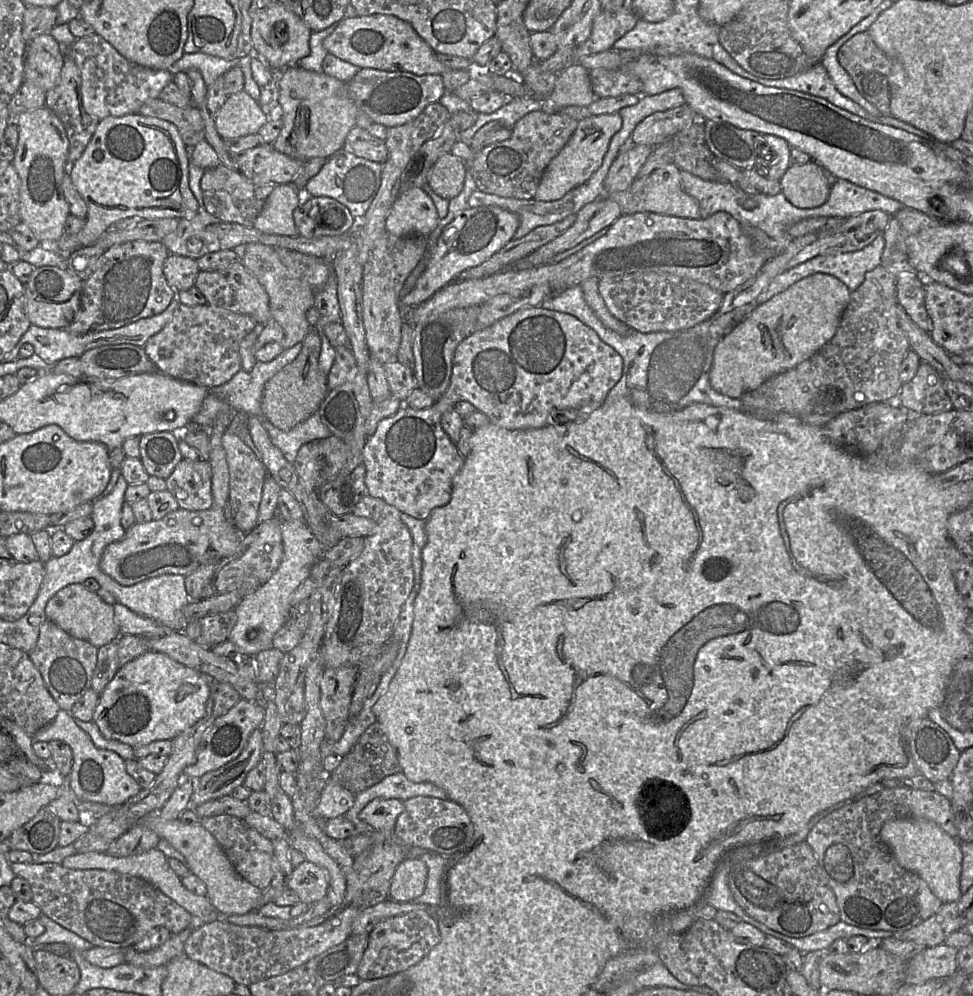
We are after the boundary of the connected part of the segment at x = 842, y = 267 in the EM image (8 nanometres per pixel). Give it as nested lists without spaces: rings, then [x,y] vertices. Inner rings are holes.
[[[878,236],[871,244],[864,247],[861,250],[848,253],[837,253],[837,254],[826,254],[816,256],[798,266],[776,276],[768,285],[768,287],[762,291],[754,302],[744,305],[730,312],[730,316],[735,321],[736,325],[739,325],[749,313],[756,309],[759,305],[770,300],[772,297],[780,294],[781,292],[788,289],[791,285],[796,282],[816,273],[823,273],[834,276],[843,282],[849,289],[850,292],[855,291],[864,281],[867,272],[873,270],[877,266],[881,265],[881,257],[884,250],[885,242],[882,236]]]

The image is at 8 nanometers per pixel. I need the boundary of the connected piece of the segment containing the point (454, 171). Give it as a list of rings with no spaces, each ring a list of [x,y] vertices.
[[[451,153],[442,155],[427,176],[427,185],[438,196],[450,200],[464,187],[465,162]]]

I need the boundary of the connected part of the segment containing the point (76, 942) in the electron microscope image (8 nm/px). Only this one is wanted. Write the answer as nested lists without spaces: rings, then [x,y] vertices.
[[[41,914],[38,919],[44,925],[45,930],[40,936],[29,940],[36,949],[34,953],[39,949],[38,946],[56,942],[66,943],[78,951],[87,951],[95,947],[84,938],[57,924],[44,914]]]

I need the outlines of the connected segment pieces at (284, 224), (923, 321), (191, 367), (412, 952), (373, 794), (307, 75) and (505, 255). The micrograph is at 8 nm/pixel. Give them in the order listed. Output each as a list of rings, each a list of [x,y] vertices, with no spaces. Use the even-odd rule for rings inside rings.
[[[277,184],[251,227],[266,234],[297,236],[293,211],[304,197],[292,184]]]
[[[900,273],[895,281],[896,298],[911,320],[929,333],[931,321],[925,307],[924,281],[922,276],[915,273]]]
[[[181,303],[173,312],[169,323],[150,337],[143,348],[160,373],[211,390],[229,382],[242,369],[240,343],[255,326],[256,322],[247,315],[218,309],[208,303],[196,306]]]
[[[423,910],[412,911],[379,922],[369,933],[369,941],[357,969],[361,980],[372,980],[402,972],[420,962],[439,942],[434,917]]]
[[[400,772],[389,775],[379,783],[356,794],[353,806],[344,816],[355,825],[356,834],[364,834],[372,829],[359,818],[359,813],[369,802],[376,798],[398,799],[404,802],[417,796],[449,800],[445,790],[429,782],[414,783]]]
[[[298,66],[285,68],[278,75],[279,117],[282,128],[272,147],[302,162],[313,158],[329,158],[343,150],[349,131],[356,126],[359,109],[351,99],[346,82],[323,72]]]
[[[575,215],[551,225],[540,226],[520,238],[513,238],[499,251],[478,266],[462,271],[455,282],[484,278],[506,268],[511,263],[526,257],[531,252],[562,235],[576,220]]]

